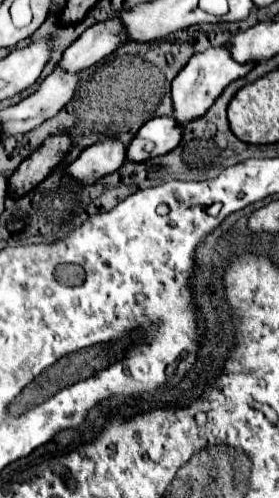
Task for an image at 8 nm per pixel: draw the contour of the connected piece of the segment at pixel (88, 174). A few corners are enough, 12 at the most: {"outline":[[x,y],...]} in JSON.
{"outline":[[106,139],[86,147],[64,175],[82,185],[114,173],[126,145]]}

